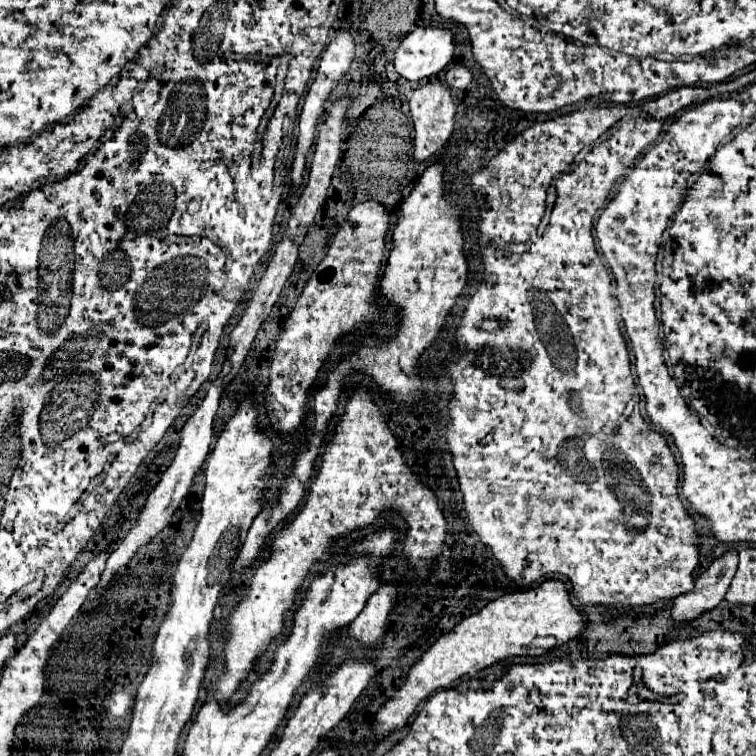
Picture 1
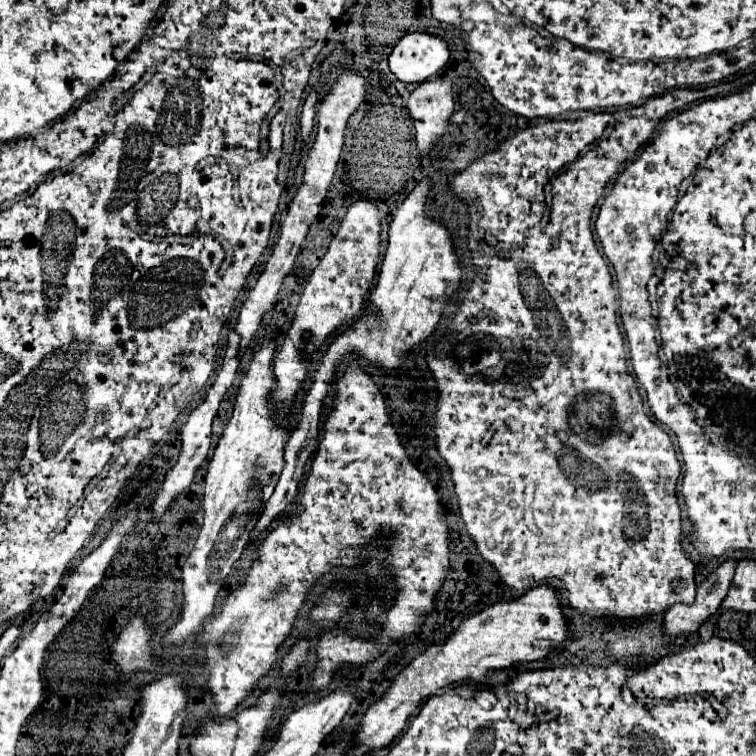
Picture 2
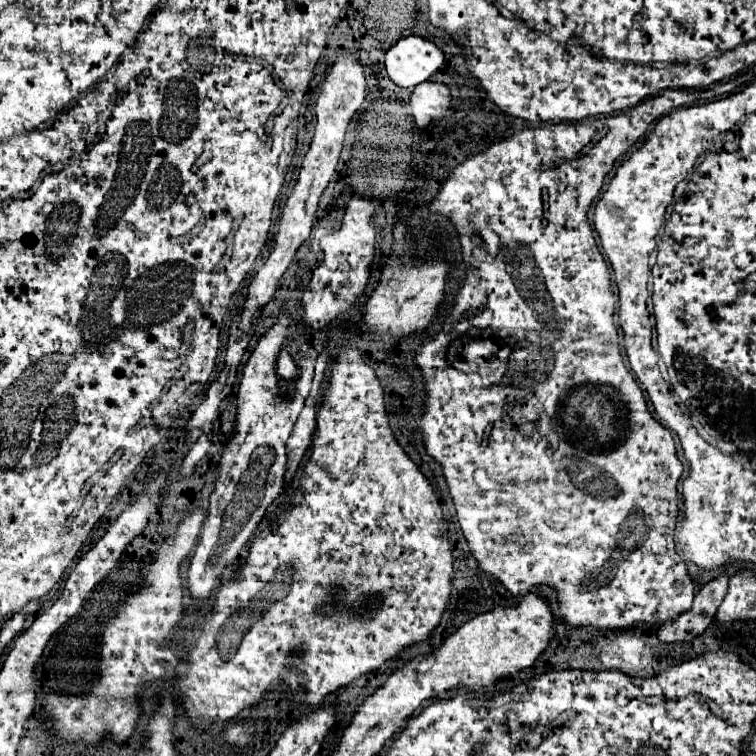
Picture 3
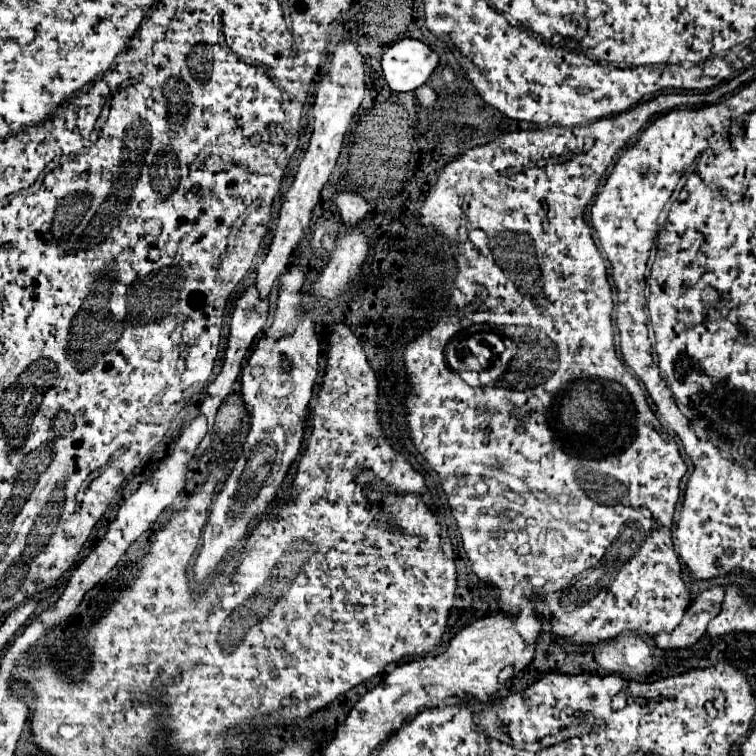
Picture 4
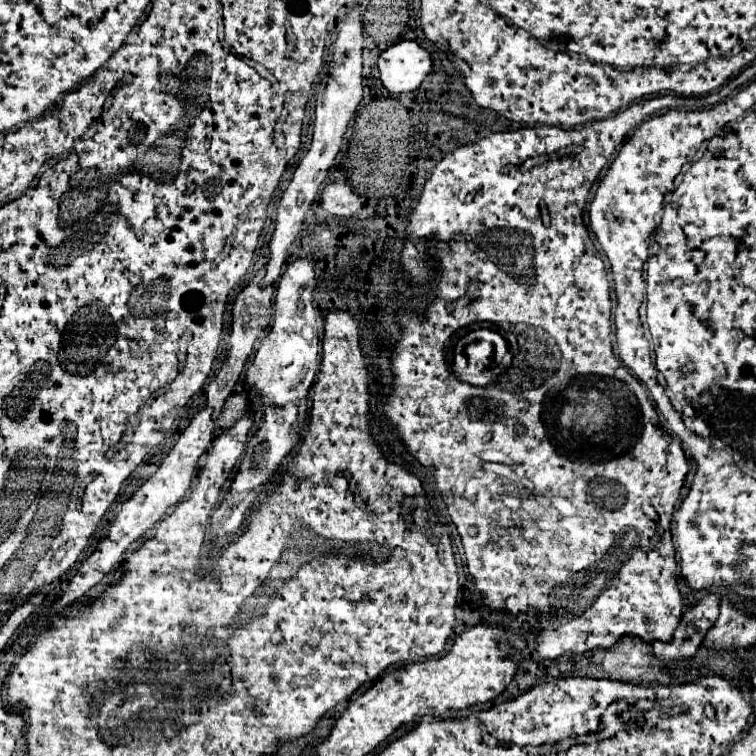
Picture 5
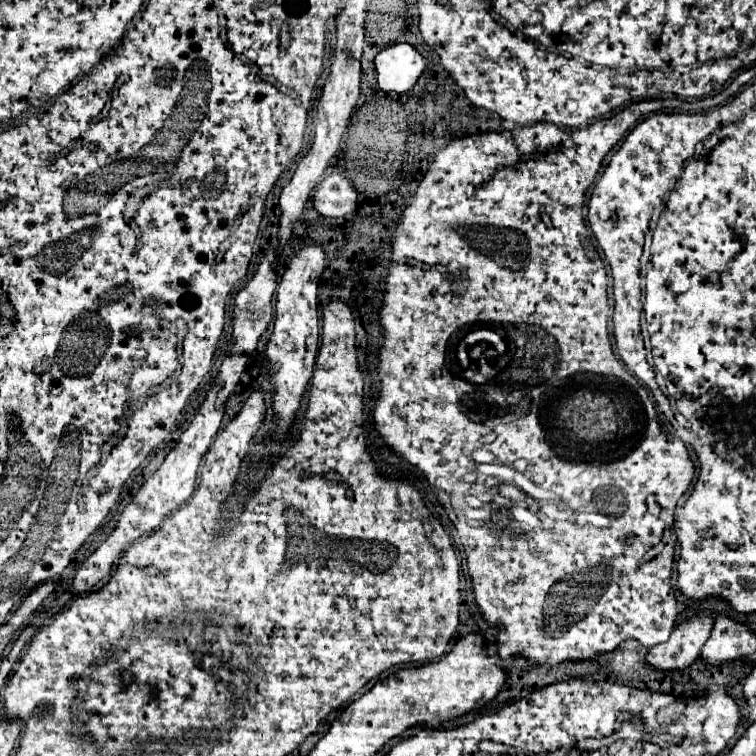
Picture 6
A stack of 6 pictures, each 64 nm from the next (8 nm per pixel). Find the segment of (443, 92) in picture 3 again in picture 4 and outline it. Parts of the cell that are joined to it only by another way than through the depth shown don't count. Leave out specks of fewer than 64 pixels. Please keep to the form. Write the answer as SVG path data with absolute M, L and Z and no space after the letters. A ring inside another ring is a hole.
M420 86L420 88L416 90L416 100L418 100L418 106L430 108L430 106L434 106L434 102L436 102L436 92L434 92L432 88L428 88L428 86Z

